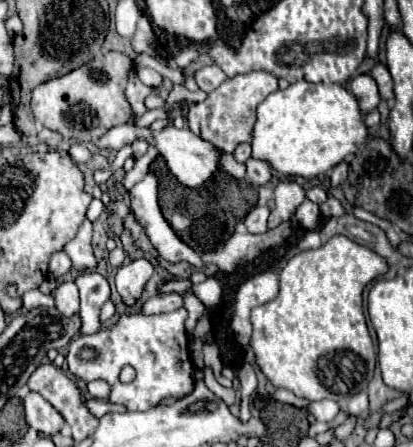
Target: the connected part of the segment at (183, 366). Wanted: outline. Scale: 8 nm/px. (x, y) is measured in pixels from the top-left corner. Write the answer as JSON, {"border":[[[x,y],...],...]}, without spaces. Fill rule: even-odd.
{"border":[[[185,306],[175,312],[159,316],[121,314],[119,320],[95,334],[79,334],[71,340],[67,352],[67,366],[73,376],[91,382],[105,380],[111,386],[109,402],[121,404],[127,410],[147,410],[157,406],[167,396],[185,396],[195,386],[195,364],[191,354],[191,340],[185,330],[187,310]],[[125,364],[131,364],[137,372],[131,384],[119,382],[119,372]]]}

